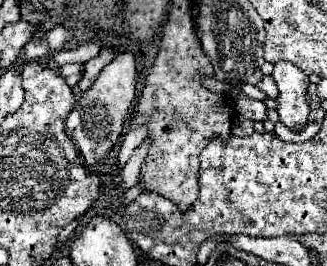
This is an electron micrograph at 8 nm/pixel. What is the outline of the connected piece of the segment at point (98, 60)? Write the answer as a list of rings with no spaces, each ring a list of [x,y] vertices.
[[[102,50],[96,58],[92,58],[92,60],[88,60],[86,64],[84,64],[84,76],[82,76],[82,80],[76,84],[78,86],[78,90],[86,90],[86,88],[90,88],[92,84],[94,84],[94,80],[98,78],[98,74],[100,74],[100,70],[114,58],[114,50]]]

